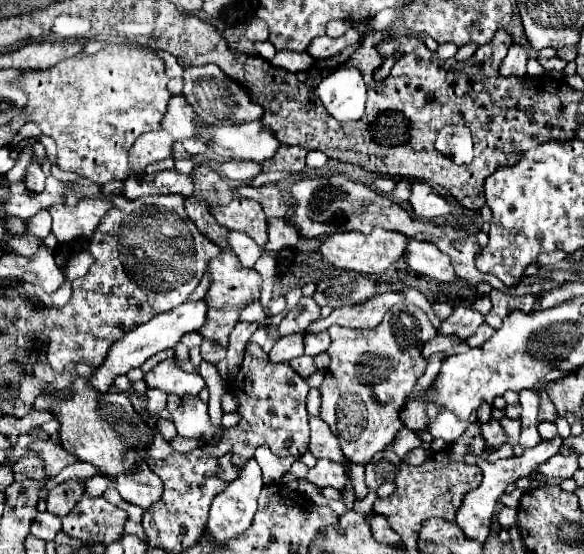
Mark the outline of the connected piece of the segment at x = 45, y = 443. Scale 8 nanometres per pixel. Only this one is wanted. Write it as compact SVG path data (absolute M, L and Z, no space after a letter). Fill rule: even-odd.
M36 439L30 443L30 451L44 463L48 477L56 477L66 465L76 463L76 457L72 457L72 453L64 453L56 439Z

